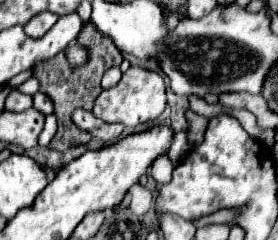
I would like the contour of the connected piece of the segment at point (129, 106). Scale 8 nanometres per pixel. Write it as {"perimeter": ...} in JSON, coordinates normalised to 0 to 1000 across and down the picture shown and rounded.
{"perimeter":[[[475,275],[439,308],[439,333],[424,342],[424,358],[374,375],[331,450],[331,475],[388,517],[432,508],[446,525],[504,525],[525,508],[554,508],[583,458],[597,450],[597,358],[590,333],[568,300],[504,283],[504,275]]]}

